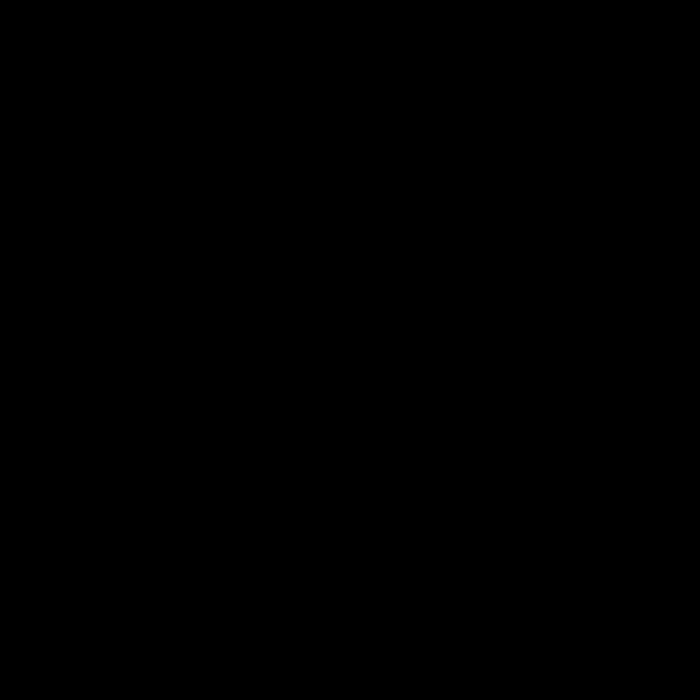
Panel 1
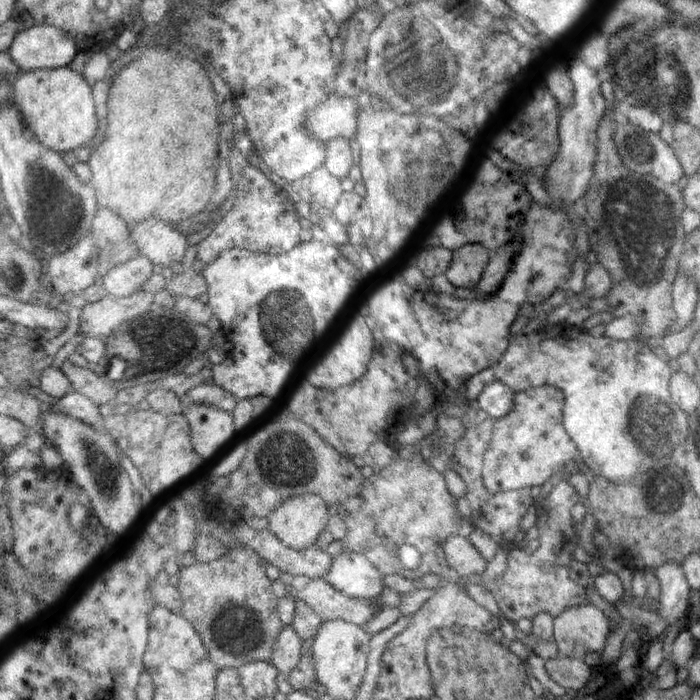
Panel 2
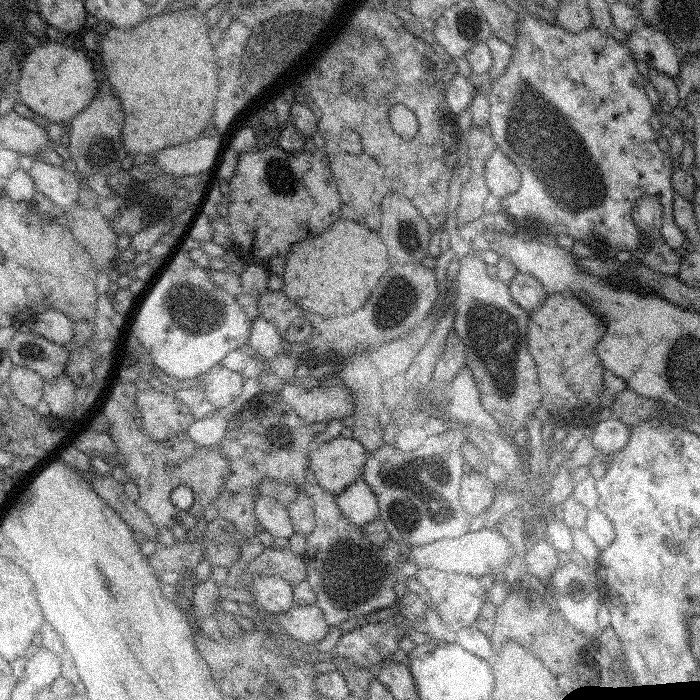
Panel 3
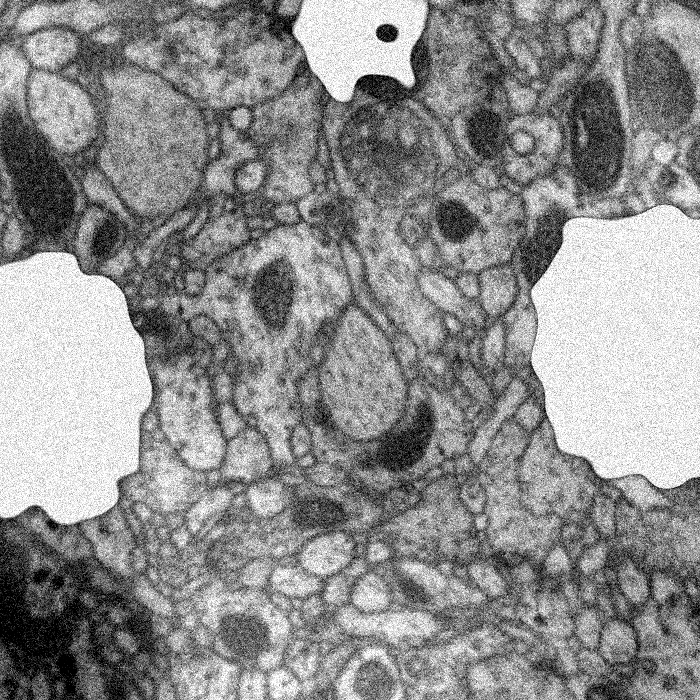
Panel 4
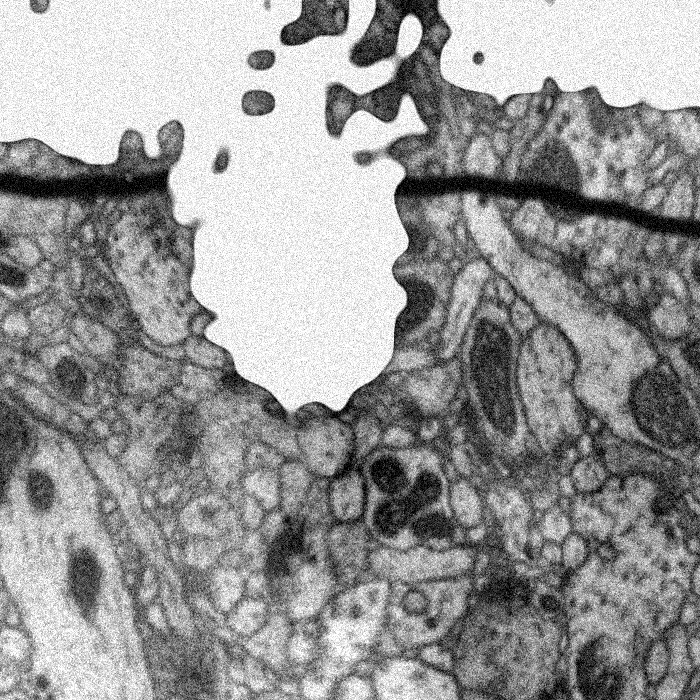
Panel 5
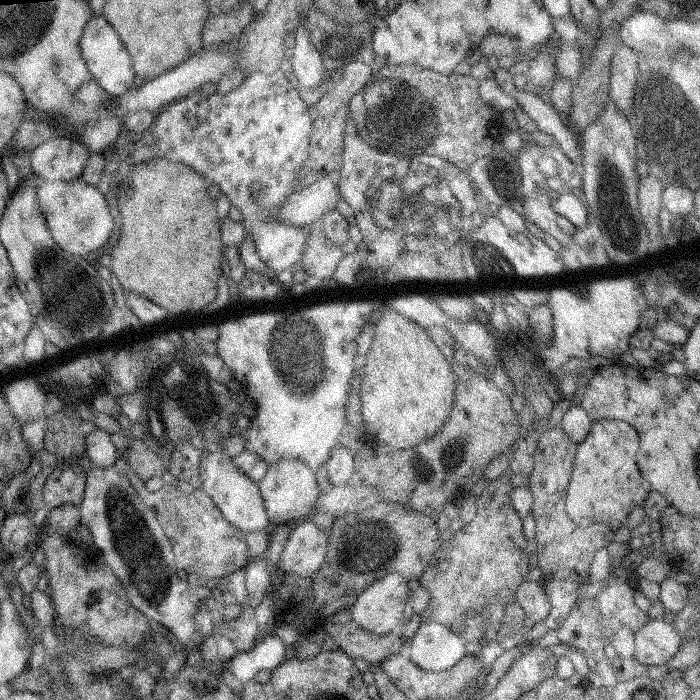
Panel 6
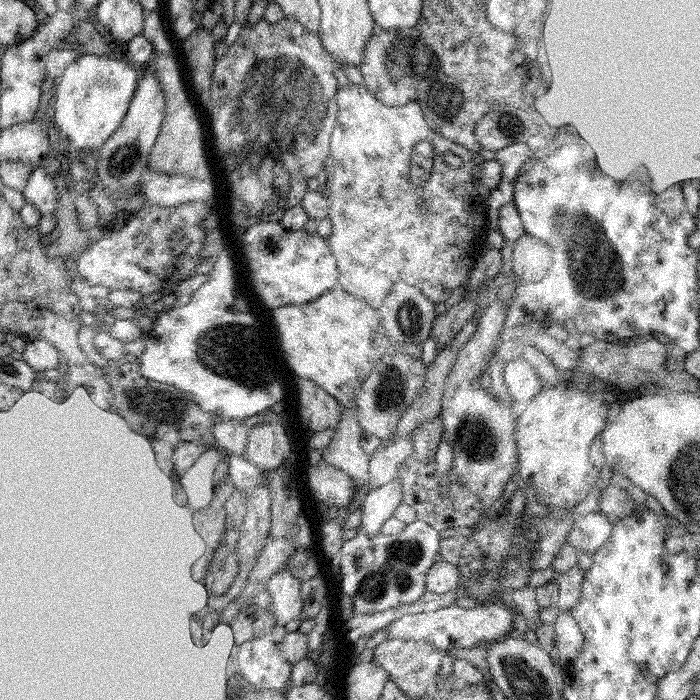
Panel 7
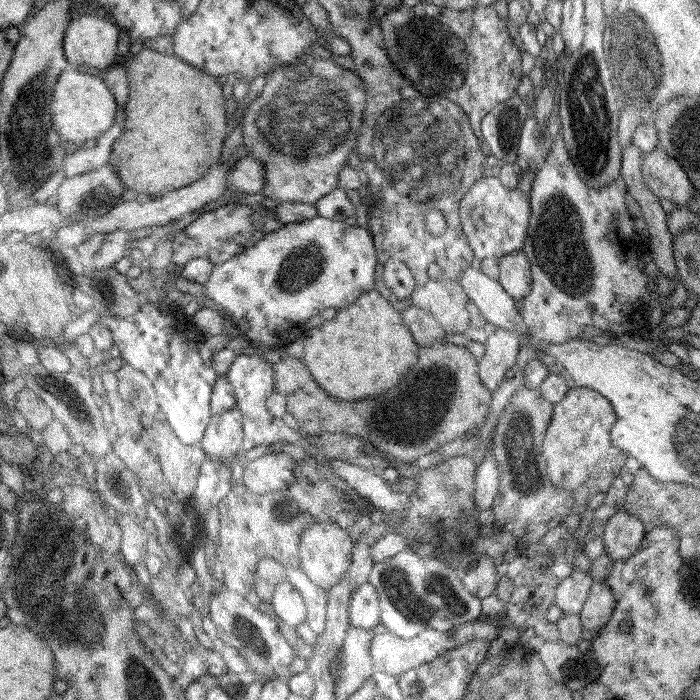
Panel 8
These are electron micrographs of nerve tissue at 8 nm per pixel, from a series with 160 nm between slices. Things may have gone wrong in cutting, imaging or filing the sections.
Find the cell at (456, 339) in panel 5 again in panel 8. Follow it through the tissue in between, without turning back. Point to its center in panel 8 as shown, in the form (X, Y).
(502, 350)

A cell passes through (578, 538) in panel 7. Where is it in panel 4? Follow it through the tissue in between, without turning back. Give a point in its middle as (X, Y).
(634, 582)

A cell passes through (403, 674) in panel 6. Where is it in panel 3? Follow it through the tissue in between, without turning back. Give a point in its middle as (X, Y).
(484, 554)

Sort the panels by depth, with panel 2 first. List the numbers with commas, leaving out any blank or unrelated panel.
2, 6, 4, 8, 5, 3, 7

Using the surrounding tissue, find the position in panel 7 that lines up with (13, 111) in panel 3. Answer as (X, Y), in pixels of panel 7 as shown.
(46, 128)

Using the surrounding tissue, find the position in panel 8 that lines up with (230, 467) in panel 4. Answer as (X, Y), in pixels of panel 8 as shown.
(214, 442)

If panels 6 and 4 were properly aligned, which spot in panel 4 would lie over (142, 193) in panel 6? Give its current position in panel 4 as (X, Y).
(119, 95)

